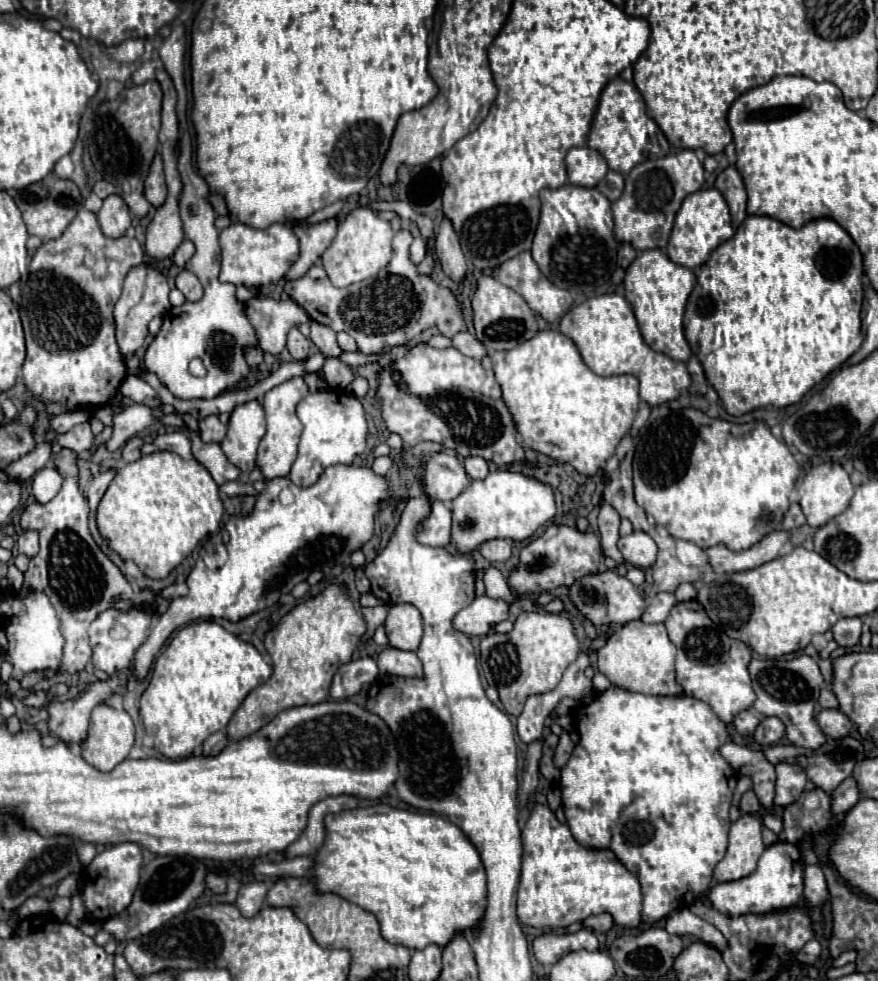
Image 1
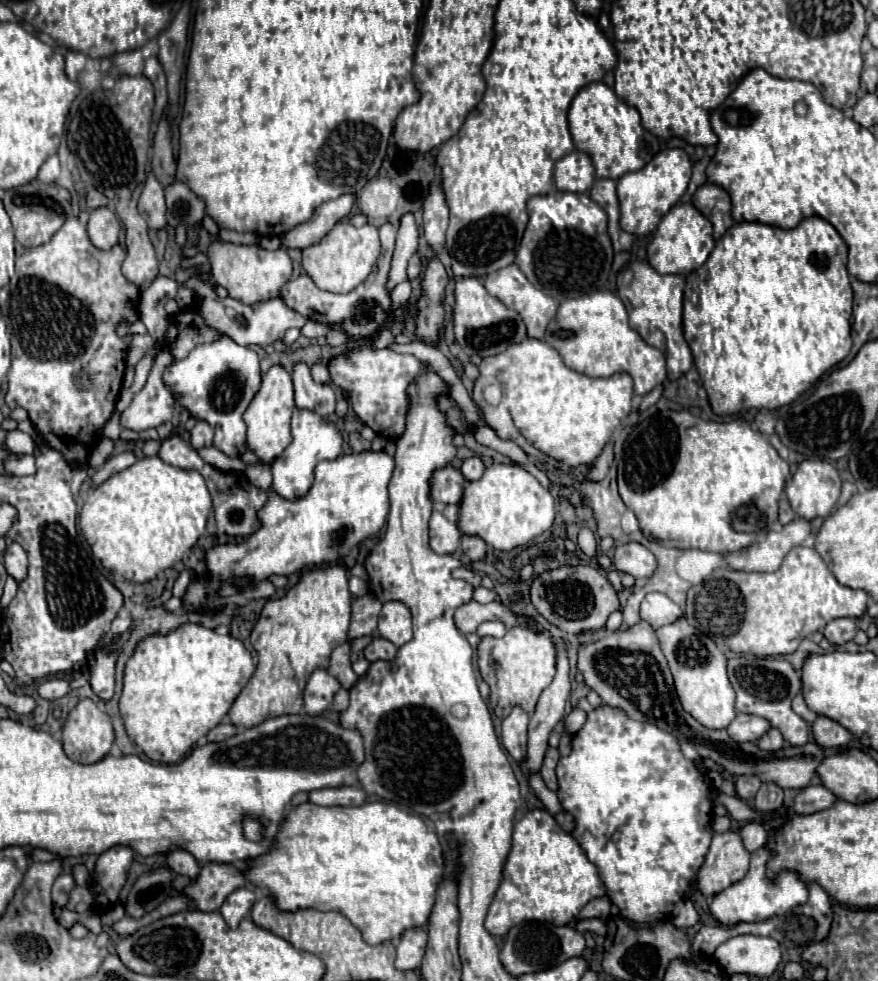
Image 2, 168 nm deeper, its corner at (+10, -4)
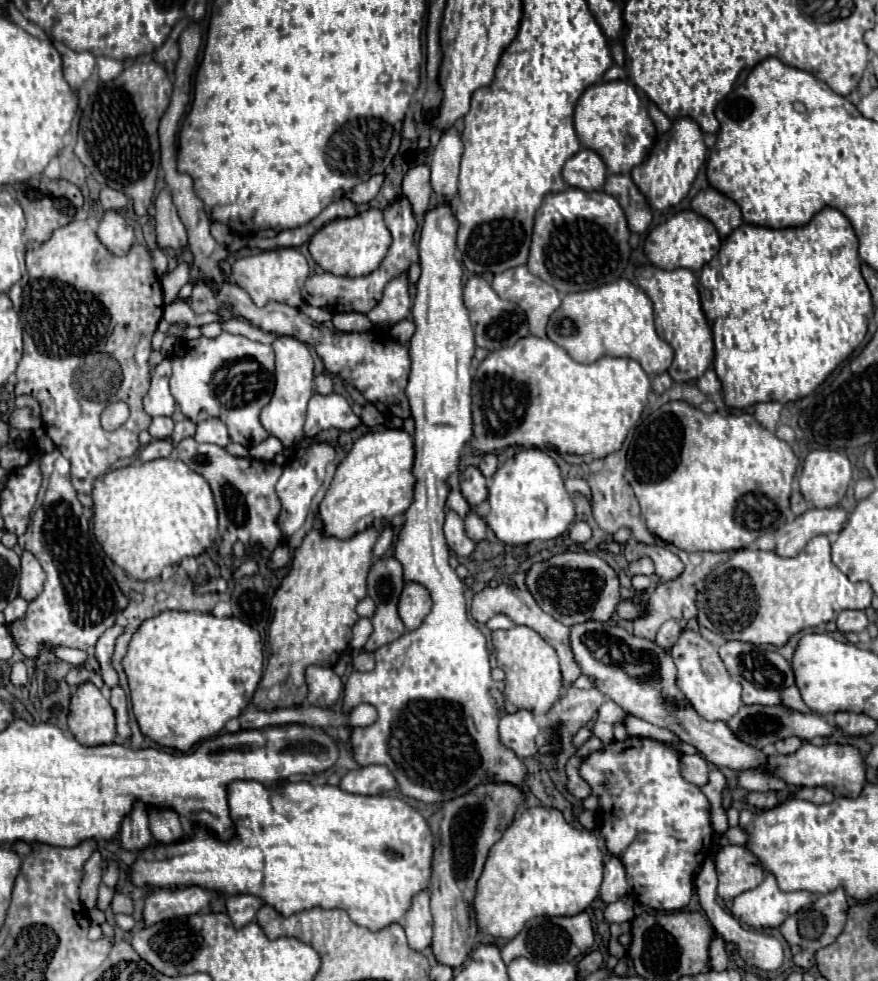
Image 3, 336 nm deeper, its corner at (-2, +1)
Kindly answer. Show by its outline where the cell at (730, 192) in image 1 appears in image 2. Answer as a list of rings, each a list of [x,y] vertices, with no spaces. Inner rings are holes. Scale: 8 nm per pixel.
[[[704,183],[698,187],[694,193],[694,205],[712,221],[714,225],[714,239],[720,239],[728,227],[734,223],[732,221],[732,203],[730,195],[724,187],[714,185],[714,183]]]

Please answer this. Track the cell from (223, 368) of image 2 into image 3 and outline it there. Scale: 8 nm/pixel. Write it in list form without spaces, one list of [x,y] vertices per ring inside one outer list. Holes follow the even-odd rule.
[[[222,332],[214,340],[200,336],[198,340],[176,344],[170,360],[174,370],[170,390],[186,418],[200,422],[206,416],[216,416],[228,426],[232,442],[246,448],[252,448],[270,436],[260,424],[260,412],[274,392],[274,352],[270,344]]]

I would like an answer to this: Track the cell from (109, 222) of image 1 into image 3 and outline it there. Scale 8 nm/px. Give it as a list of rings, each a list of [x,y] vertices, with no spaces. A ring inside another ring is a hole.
[[[106,212],[98,226],[100,242],[116,256],[128,254],[128,248],[134,244],[134,230],[126,224],[124,216],[118,212]]]

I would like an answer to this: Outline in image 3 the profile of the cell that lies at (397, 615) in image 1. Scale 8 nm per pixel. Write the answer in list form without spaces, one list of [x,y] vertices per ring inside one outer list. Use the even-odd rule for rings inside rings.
[[[408,582],[402,590],[400,602],[398,602],[398,614],[406,626],[406,630],[414,630],[422,624],[426,614],[432,608],[432,600],[428,590],[422,584]]]

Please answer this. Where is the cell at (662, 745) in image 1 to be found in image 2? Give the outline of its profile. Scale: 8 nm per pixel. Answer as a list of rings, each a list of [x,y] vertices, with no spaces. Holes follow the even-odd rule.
[[[598,705],[594,707],[594,711],[588,713],[588,719],[584,723],[584,727],[574,735],[572,739],[572,751],[570,755],[562,757],[558,761],[556,767],[556,775],[558,775],[558,799],[564,807],[564,811],[568,811],[570,815],[574,815],[576,827],[570,833],[572,837],[576,837],[576,841],[580,841],[580,847],[584,849],[584,853],[588,855],[588,859],[600,869],[602,881],[608,889],[608,897],[612,897],[612,903],[620,909],[620,915],[628,921],[634,923],[652,923],[652,921],[664,921],[672,915],[674,905],[680,899],[686,899],[692,883],[696,879],[696,873],[700,869],[700,865],[704,863],[704,857],[708,853],[708,845],[712,839],[712,785],[706,781],[704,773],[700,769],[696,769],[696,765],[692,761],[688,761],[682,751],[680,751],[680,741],[676,741],[676,737],[672,737],[670,733],[664,733],[662,729],[656,729],[656,725],[648,725],[644,721],[634,721],[630,719],[622,709],[610,707],[610,705]]]

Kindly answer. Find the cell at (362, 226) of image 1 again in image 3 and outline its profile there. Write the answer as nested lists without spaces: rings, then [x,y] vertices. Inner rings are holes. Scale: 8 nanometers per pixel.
[[[368,208],[352,218],[336,218],[324,224],[310,240],[310,254],[318,266],[336,276],[366,276],[374,272],[390,248],[390,232],[378,208]]]

